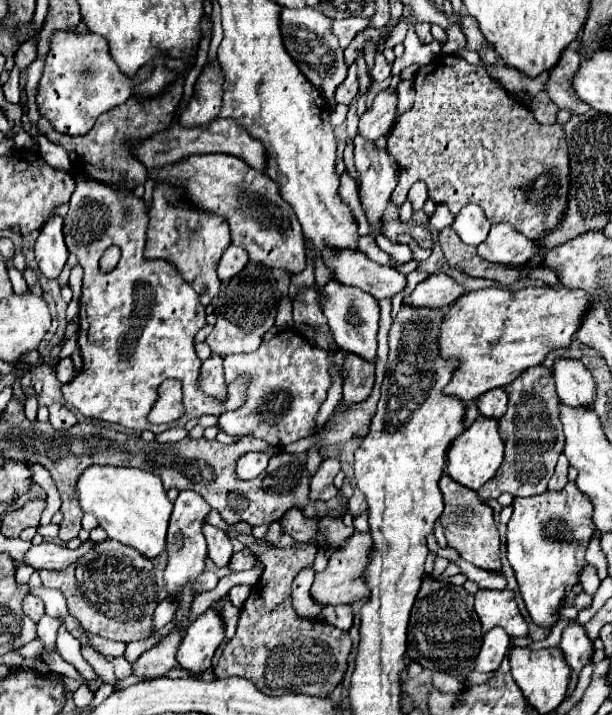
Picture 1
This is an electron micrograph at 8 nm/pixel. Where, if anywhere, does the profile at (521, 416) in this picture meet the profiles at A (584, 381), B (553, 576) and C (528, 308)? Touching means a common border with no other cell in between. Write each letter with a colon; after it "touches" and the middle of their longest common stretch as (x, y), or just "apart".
A: touches (554, 384)
B: touches (532, 494)
C: touches (520, 372)

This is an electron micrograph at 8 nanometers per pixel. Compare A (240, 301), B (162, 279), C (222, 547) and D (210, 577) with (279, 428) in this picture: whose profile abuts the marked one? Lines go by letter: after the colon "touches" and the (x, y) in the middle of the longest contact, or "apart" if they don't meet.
A: touches (244, 352)
B: touches (245, 394)
C: apart
D: apart

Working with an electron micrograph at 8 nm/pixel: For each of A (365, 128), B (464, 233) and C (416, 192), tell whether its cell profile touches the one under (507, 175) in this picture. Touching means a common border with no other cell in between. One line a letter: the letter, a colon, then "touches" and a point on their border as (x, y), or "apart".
A: touches (392, 128)
B: touches (479, 206)
C: touches (415, 182)

